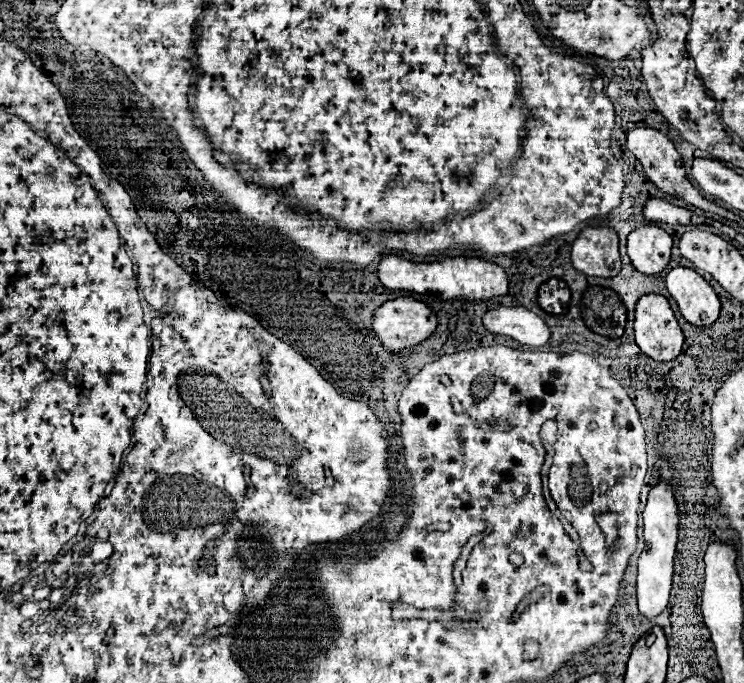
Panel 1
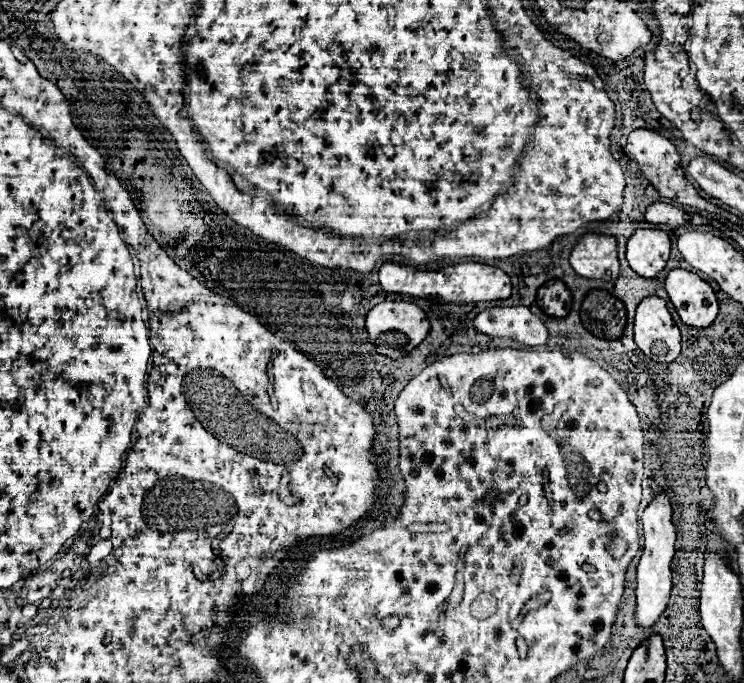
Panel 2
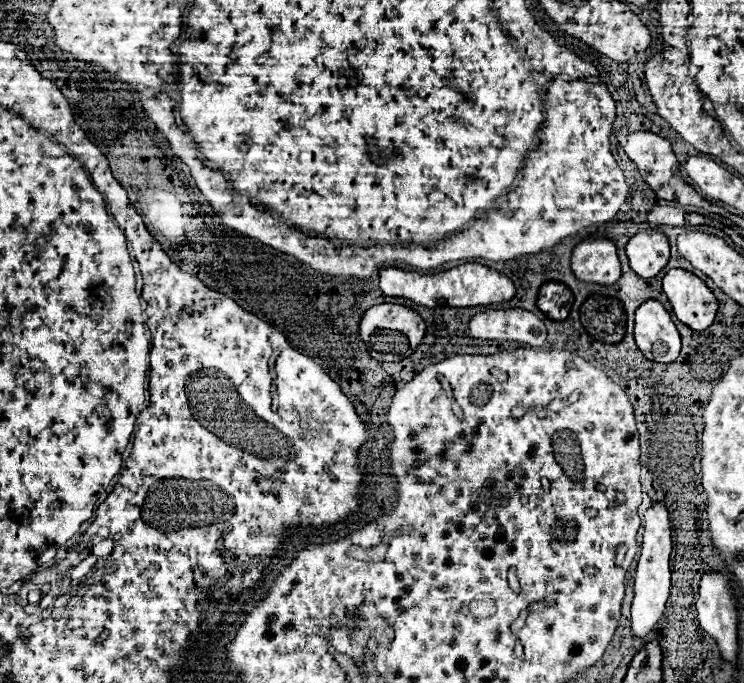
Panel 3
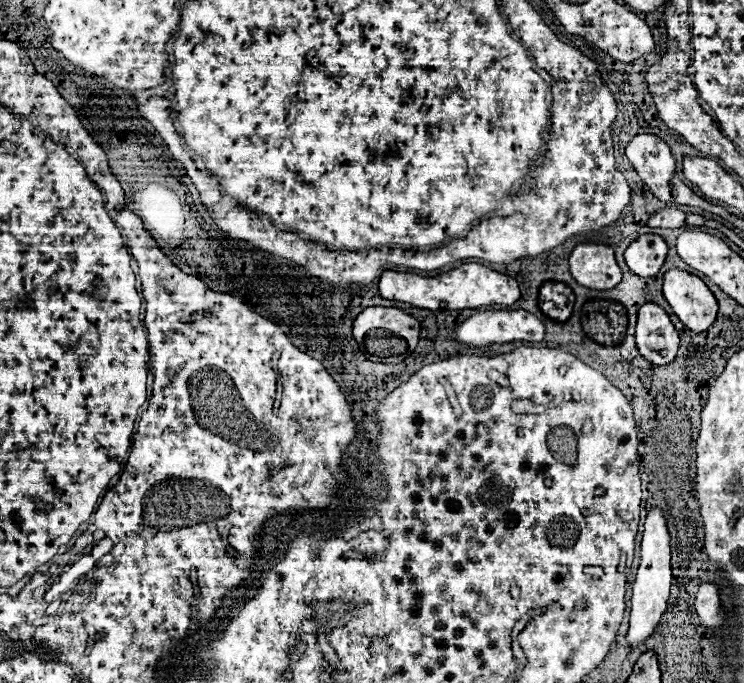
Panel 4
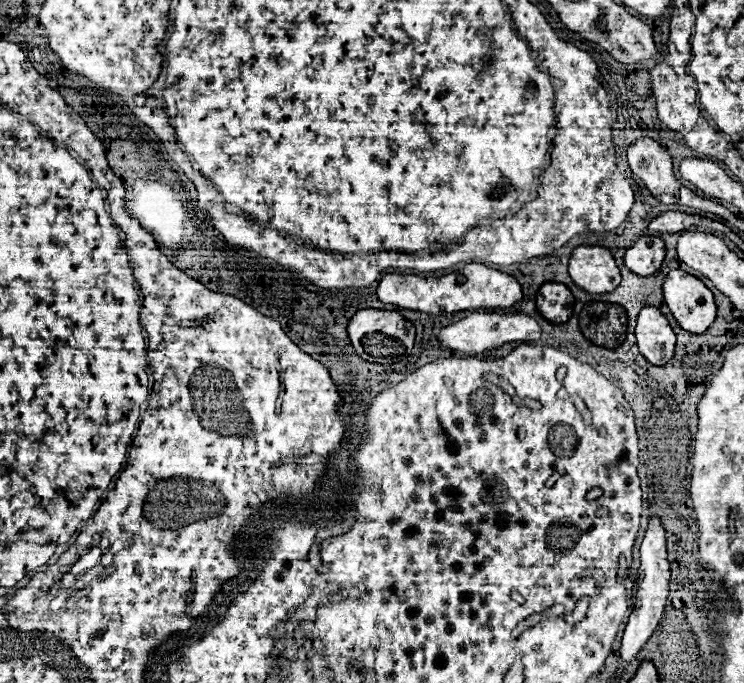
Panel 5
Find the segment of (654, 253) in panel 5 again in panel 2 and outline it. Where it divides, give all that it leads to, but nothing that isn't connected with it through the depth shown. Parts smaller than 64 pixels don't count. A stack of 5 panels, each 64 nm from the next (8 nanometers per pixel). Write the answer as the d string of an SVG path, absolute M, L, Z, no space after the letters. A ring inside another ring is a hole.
M636 230L628 240L628 264L642 278L654 278L666 266L668 256L670 236L662 230Z

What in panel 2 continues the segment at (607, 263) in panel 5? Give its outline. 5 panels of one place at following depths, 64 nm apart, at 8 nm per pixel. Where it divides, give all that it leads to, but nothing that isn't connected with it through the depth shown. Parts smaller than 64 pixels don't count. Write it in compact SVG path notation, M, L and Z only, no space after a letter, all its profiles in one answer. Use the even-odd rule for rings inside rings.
M584 234L570 254L570 264L584 278L616 280L620 274L616 240L604 234Z

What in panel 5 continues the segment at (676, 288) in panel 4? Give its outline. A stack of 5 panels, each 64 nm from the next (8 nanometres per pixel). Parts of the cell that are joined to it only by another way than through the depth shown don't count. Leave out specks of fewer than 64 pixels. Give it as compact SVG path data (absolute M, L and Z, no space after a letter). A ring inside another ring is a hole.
M672 270L664 282L664 302L680 328L692 334L706 332L716 318L712 292L702 280L684 270Z

